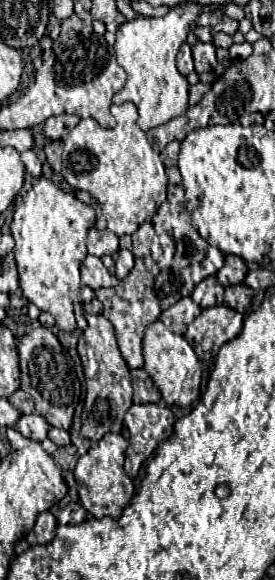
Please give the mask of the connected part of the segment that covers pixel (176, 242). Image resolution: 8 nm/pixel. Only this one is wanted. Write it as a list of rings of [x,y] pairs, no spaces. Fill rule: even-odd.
[[[169,184],[167,200],[159,206],[155,218],[145,222],[133,234],[133,270],[115,286],[99,288],[95,294],[103,304],[103,316],[113,324],[119,350],[129,368],[143,368],[141,340],[147,324],[155,322],[159,314],[193,292],[195,284],[215,274],[223,266],[223,252],[211,248],[199,232],[191,226],[191,218],[185,210],[183,186]],[[157,292],[157,294],[155,294]]]

